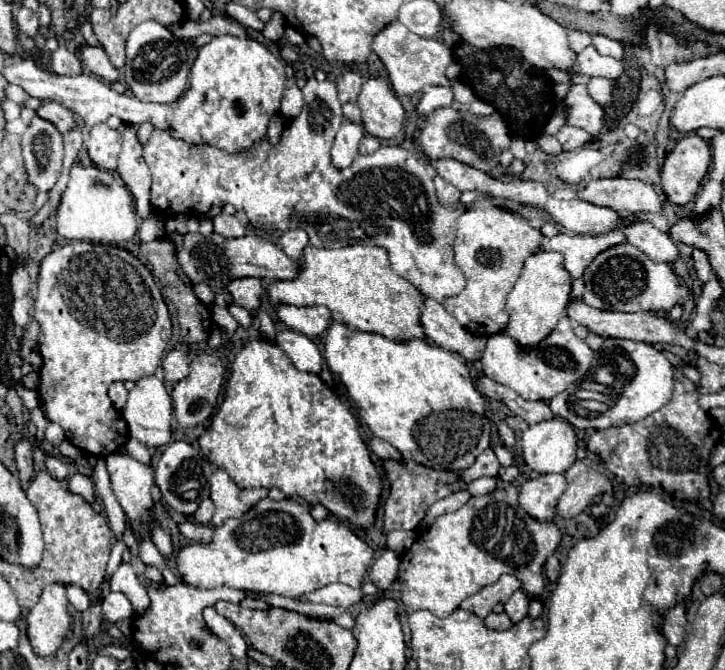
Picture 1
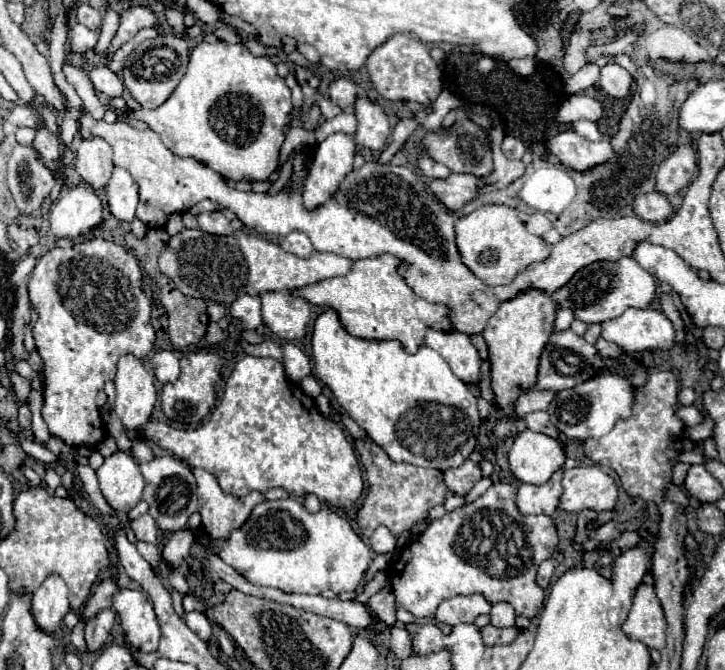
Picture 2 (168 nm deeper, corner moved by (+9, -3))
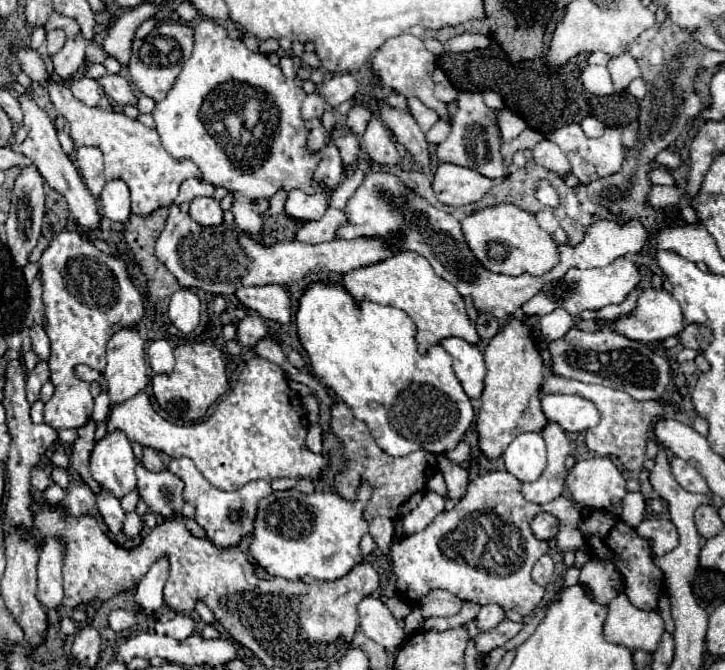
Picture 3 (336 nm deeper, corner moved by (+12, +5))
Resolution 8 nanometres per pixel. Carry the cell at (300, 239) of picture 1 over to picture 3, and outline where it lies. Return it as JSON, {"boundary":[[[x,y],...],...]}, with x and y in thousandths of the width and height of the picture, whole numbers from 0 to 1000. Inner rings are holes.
{"boundary":[[[452,310],[450,319],[441,328],[422,331],[408,343],[408,358],[422,364],[439,364],[439,361],[455,361],[463,352],[466,337],[477,331],[474,316],[463,310]]]}

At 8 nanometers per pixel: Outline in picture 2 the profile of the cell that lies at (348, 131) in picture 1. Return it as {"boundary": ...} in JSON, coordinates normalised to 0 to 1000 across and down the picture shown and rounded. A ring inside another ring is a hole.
{"boundary":[[[462,197],[451,203],[434,224],[429,254],[418,281],[421,313],[434,313],[451,304],[465,287],[473,266],[487,251],[490,209],[481,200]]]}

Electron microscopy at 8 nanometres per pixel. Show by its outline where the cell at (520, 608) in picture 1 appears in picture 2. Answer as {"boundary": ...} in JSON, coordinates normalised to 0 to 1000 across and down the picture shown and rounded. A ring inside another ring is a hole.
{"boundary":[[[699,899],[680,901],[674,919],[677,919],[677,934],[686,934],[686,937],[710,934],[710,910],[708,910],[705,901],[699,901]]]}

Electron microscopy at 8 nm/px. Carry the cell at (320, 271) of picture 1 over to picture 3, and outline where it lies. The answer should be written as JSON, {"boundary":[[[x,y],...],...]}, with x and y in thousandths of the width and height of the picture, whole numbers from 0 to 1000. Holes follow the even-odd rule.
{"boundary":[[[546,376],[527,391],[477,406],[472,412],[472,427],[486,439],[494,454],[519,451],[560,466],[574,484],[574,513],[579,528],[585,528],[590,516],[604,513],[615,501],[632,501],[648,513],[659,510],[657,490],[643,475],[640,448],[632,433],[612,415],[601,412],[590,388],[574,376]]]}

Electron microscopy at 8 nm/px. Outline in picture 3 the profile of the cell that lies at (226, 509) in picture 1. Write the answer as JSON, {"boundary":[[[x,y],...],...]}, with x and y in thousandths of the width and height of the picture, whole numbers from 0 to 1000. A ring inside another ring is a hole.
{"boundary":[[[237,684],[232,693],[234,701],[240,701],[251,716],[254,716],[254,743],[259,752],[270,758],[270,779],[287,794],[287,803],[306,818],[326,815],[337,800],[348,797],[348,779],[353,770],[356,749],[375,734],[372,722],[367,716],[348,716],[337,728],[323,731],[323,734],[309,734],[292,725],[279,704],[268,696],[262,684]]]}

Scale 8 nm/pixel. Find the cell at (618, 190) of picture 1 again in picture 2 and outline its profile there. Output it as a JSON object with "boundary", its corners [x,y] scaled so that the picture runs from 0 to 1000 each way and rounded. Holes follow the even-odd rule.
{"boundary":[[[912,287],[879,293],[873,313],[881,325],[895,328],[895,331],[917,331],[928,319],[928,310],[926,310],[920,293],[912,290]]]}

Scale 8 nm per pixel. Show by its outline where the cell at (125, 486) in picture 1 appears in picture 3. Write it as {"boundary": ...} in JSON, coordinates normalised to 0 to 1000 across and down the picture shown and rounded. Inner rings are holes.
{"boundary":[[[168,645],[146,648],[127,672],[124,707],[127,713],[160,743],[171,743],[188,728],[188,684],[179,657]]]}

